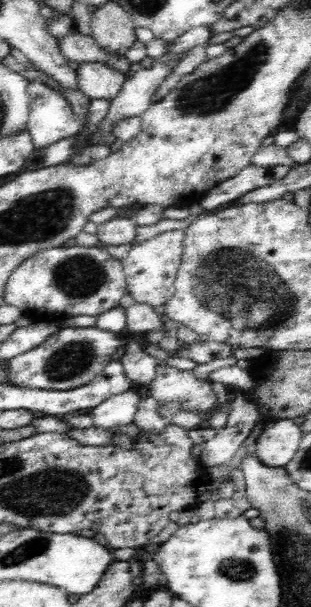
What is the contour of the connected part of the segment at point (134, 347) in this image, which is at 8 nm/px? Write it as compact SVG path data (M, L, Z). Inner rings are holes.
M134 335L120 356L124 371L132 386L147 387L155 378L157 359L144 350L145 341L142 335Z

